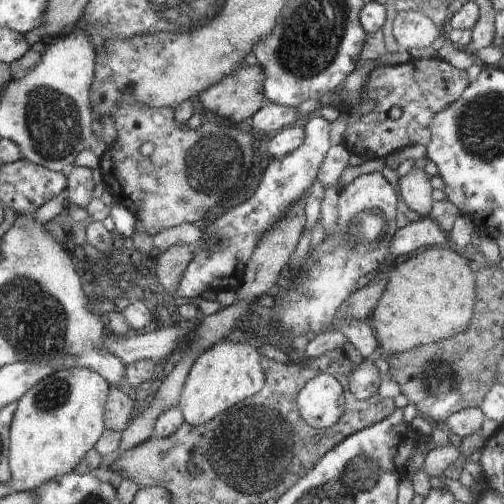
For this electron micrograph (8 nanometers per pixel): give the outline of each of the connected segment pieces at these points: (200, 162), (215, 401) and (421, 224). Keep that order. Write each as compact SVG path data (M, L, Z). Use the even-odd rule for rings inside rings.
M131 89L119 91L119 93L124 96L124 98L120 100L120 104L114 104L114 106L119 107L112 110L114 127L116 129L116 140L114 140L114 143L107 148L107 150L103 153L103 156L100 157L99 169L100 173L102 173L102 182L104 185L106 185L109 193L117 201L117 204L121 205L123 208L126 208L135 217L135 220L140 224L141 228L152 238L166 228L171 228L183 223L200 225L203 217L210 210L210 208L214 208L214 206L218 204L222 195L226 192L230 192L232 188L234 189L234 183L240 182L247 176L248 171L252 166L251 159L254 157L252 143L254 142L255 137L258 135L250 135L248 132L242 132L242 130L234 128L234 126L230 126L230 128L228 128L228 126L220 126L220 124L214 124L214 122L209 123L205 120L198 128L191 130L187 128L186 123L179 124L176 122L174 108L165 107L152 110L152 108L148 107L147 105L145 107L139 105L135 101L135 96L133 95L133 91ZM145 142L146 144L151 142L152 146L154 146L154 150L152 150L152 154L150 154L150 156L144 156L144 154L140 152L140 147Z
M222 339L207 349L191 367L180 394L177 408L184 421L194 427L207 424L214 416L259 392L265 384L261 358L248 341L242 344Z
M427 216L398 229L393 235L389 252L395 257L416 254L423 247L445 246L447 238L448 234Z

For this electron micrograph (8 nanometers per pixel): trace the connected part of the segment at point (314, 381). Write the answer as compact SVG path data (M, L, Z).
M327 373L314 376L298 392L297 406L301 418L314 429L332 427L345 410L345 391Z

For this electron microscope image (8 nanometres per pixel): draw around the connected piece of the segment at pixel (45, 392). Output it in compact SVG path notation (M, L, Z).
M85 367L58 369L32 386L18 401L9 432L9 468L12 470L11 491L34 492L42 484L58 475L74 472L84 455L105 435L105 405L108 403L109 384L100 373Z

